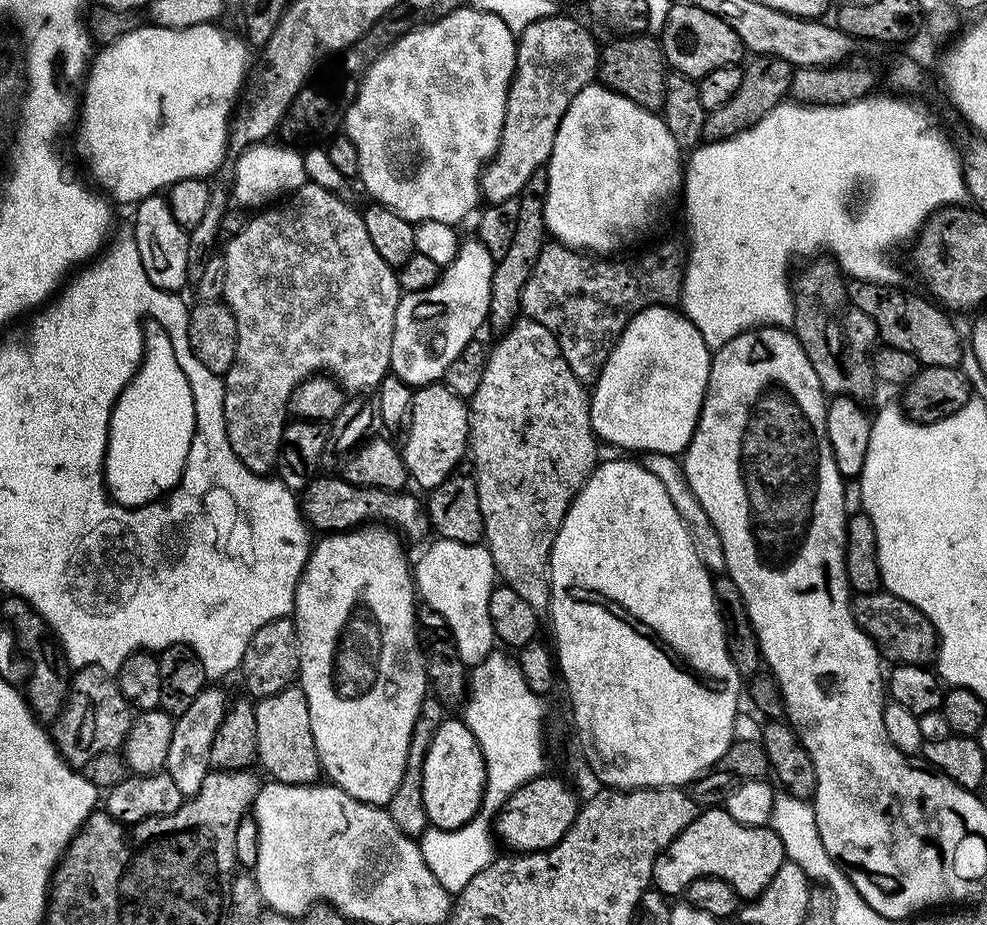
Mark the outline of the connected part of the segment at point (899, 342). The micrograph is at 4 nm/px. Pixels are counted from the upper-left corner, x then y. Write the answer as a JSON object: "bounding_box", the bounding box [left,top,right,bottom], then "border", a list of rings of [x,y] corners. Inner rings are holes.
{"bounding_box":[850,282,966,368],"border":[[[860,282],[851,289],[850,303],[858,306],[858,310],[865,312],[876,323],[879,339],[887,347],[902,350],[929,368],[957,367],[964,352],[966,356],[966,348],[960,345],[959,330],[948,321],[949,313],[937,307],[931,299],[923,300],[912,292],[899,292],[898,289],[887,284]]]}

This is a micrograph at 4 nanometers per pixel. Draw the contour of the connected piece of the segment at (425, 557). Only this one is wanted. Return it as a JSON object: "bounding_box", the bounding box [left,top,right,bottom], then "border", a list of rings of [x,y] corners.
{"bounding_box":[414,538,498,666],"border":[[[442,538],[433,541],[414,564],[419,599],[441,616],[445,629],[452,631],[450,640],[460,661],[466,666],[481,664],[494,648],[490,622],[490,594],[498,584],[494,558],[483,543],[463,544]]]}

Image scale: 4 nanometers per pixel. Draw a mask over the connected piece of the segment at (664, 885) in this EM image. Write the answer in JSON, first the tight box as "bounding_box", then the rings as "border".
{"bounding_box":[652,806,786,902],"border":[[[708,806],[703,809],[670,842],[670,846],[654,862],[652,884],[655,891],[661,892],[666,898],[676,898],[685,891],[690,882],[703,876],[717,876],[730,886],[745,901],[751,902],[760,896],[778,870],[786,863],[782,838],[770,826],[755,828],[749,824],[738,822],[738,818],[730,818],[730,814],[722,806]]]}

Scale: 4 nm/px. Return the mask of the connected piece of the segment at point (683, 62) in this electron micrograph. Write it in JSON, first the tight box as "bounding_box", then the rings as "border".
{"bounding_box":[658,2,746,78],"border":[[[685,2],[673,3],[669,7],[664,30],[659,33],[658,39],[664,49],[667,67],[681,76],[699,78],[722,66],[739,65],[740,59],[746,56],[743,42],[726,21],[701,6],[688,5]]]}

